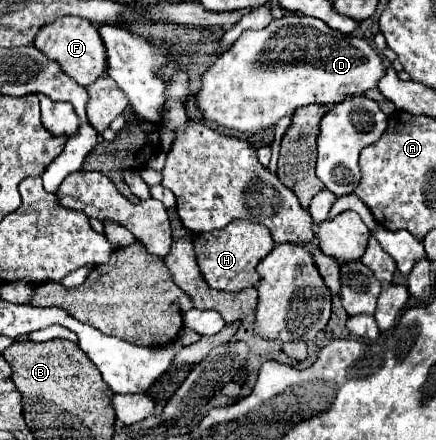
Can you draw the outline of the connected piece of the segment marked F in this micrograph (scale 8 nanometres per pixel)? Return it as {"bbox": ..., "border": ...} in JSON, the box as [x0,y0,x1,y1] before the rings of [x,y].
{"bbox":[35,16,107,86],"border":[[[63,16],[57,22],[43,26],[35,38],[35,46],[47,54],[49,58],[57,60],[63,68],[63,72],[67,72],[71,78],[75,78],[77,84],[81,86],[89,86],[93,84],[97,78],[107,76],[107,50],[105,44],[97,32],[97,28],[85,20],[85,18],[77,18],[77,16]]]}

